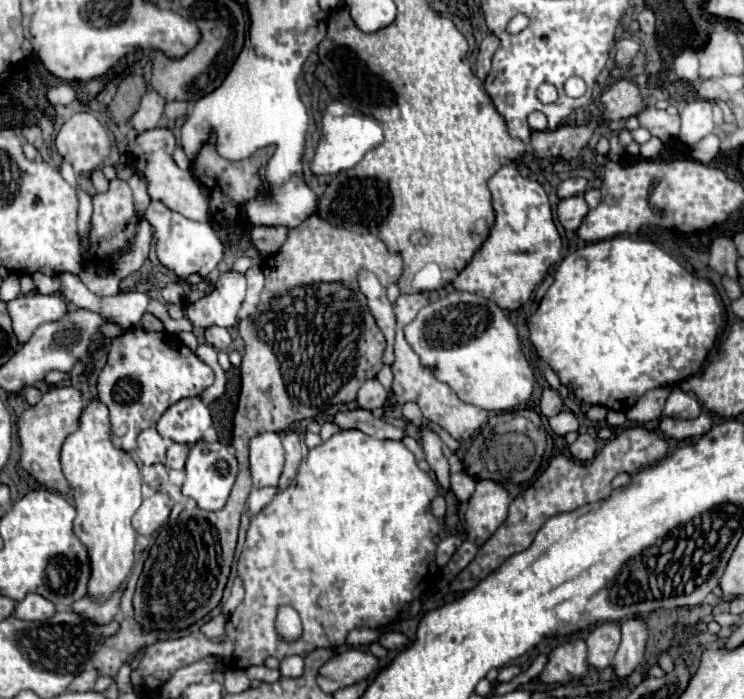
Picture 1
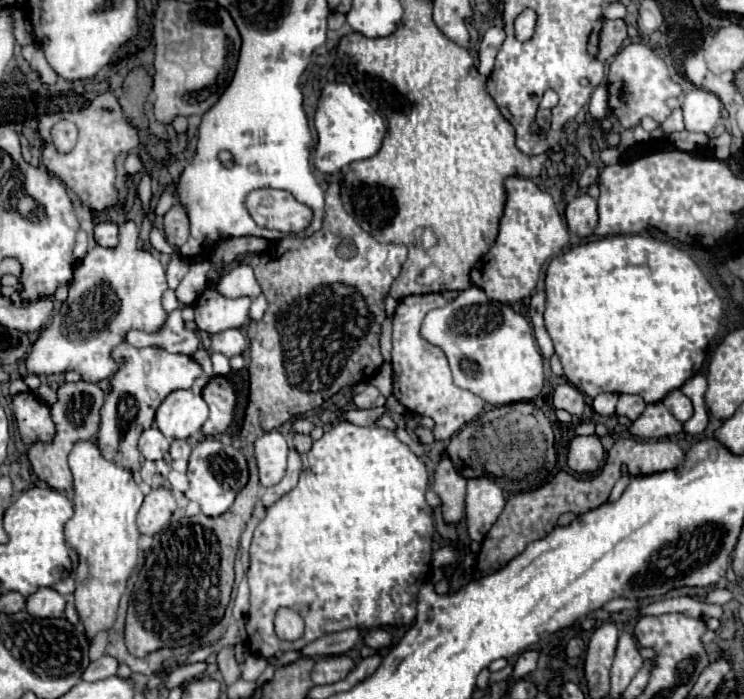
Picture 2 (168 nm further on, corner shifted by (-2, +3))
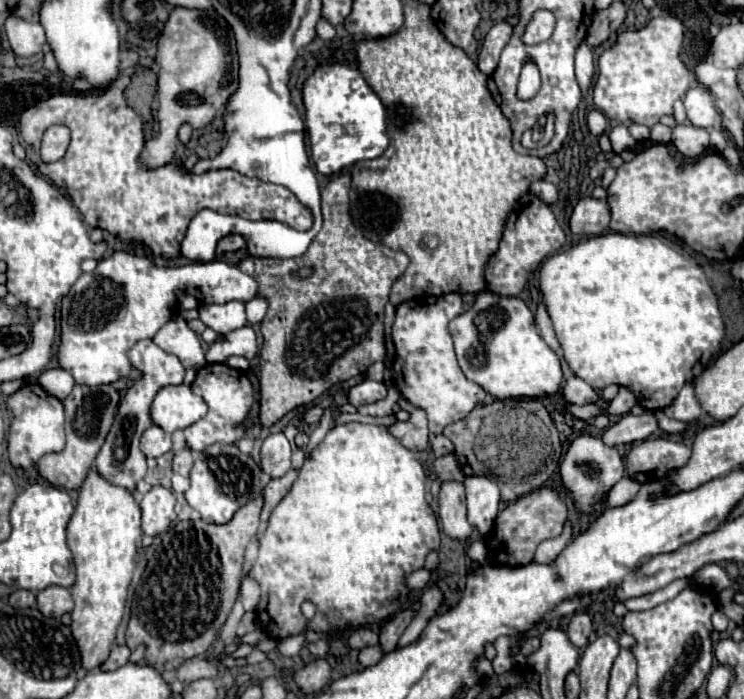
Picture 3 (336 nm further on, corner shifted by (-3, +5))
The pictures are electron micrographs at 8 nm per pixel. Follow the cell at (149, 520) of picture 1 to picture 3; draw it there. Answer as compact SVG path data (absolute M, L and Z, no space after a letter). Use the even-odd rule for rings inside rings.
M153 486L141 500L141 528L147 536L157 536L165 532L171 522L177 518L175 514L175 496L169 488Z

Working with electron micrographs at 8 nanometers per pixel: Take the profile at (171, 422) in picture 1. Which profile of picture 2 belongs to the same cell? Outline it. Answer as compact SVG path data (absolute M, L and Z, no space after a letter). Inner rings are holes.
M176 390L172 392L156 412L156 426L166 438L190 438L194 436L202 424L208 420L208 408L202 396L194 396L192 390Z

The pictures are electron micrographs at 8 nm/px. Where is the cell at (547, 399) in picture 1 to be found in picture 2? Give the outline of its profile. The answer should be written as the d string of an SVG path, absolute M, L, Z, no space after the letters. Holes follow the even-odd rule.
M562 382L554 388L554 406L568 410L574 416L580 416L584 410L584 394L568 382Z

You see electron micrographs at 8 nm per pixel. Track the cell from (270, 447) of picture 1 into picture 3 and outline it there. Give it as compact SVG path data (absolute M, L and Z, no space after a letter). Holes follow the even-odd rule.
M283 432L269 434L261 444L261 468L271 478L281 478L291 468L291 446Z

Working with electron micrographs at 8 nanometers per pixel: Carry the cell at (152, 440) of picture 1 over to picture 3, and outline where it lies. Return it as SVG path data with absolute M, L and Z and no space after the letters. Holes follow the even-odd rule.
M153 424L141 436L141 450L149 458L159 458L171 450L171 436L163 432L157 424Z

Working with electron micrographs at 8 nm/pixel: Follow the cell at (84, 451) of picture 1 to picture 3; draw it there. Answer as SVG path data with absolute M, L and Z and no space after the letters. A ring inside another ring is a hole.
M91 470L81 486L75 512L67 526L67 544L77 568L77 580L69 588L75 600L71 612L71 634L79 646L83 670L93 670L109 658L117 626L123 618L141 536L141 510L135 496L125 488L111 486Z

